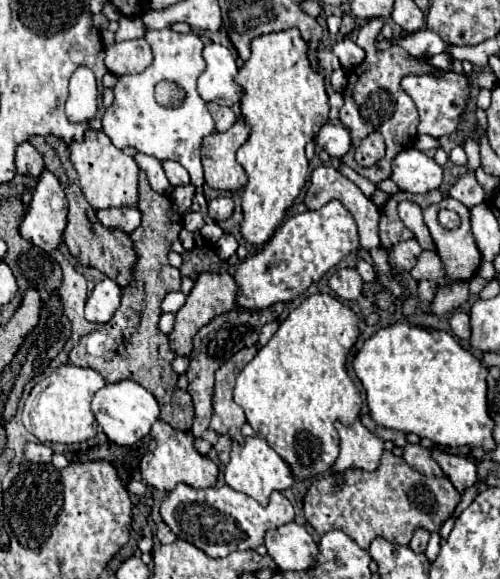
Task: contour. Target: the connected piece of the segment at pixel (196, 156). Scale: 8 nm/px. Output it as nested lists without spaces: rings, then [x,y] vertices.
[[[170,28],[146,32],[152,46],[154,62],[140,74],[124,74],[114,86],[114,102],[102,116],[102,132],[116,148],[132,146],[138,152],[150,154],[158,160],[180,162],[196,186],[204,184],[200,146],[202,138],[214,132],[214,120],[206,102],[196,90],[196,80],[204,72],[202,40],[198,34],[178,34]]]

